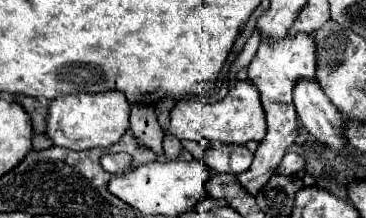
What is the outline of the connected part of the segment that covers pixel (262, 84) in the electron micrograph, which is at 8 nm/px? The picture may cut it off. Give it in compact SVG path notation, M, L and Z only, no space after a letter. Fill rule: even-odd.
M298 33L296 37L286 37L282 41L260 43L258 53L248 65L248 81L256 85L260 93L260 101L268 121L268 133L260 141L260 147L256 149L250 169L236 177L242 189L246 189L246 193L256 195L268 183L268 179L274 175L276 167L280 165L286 149L294 143L294 137L298 131L298 119L296 119L296 109L292 103L292 89L300 77L314 79L314 71L316 71L316 47L308 33Z

